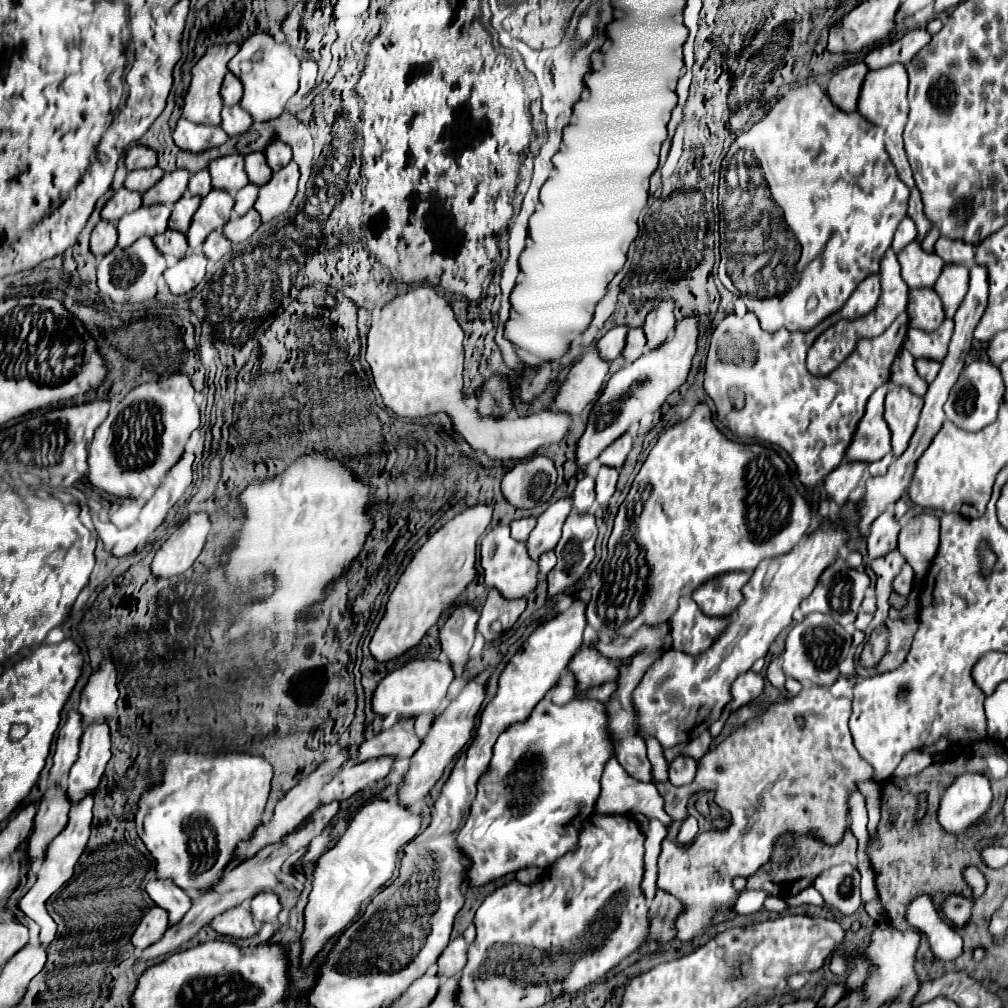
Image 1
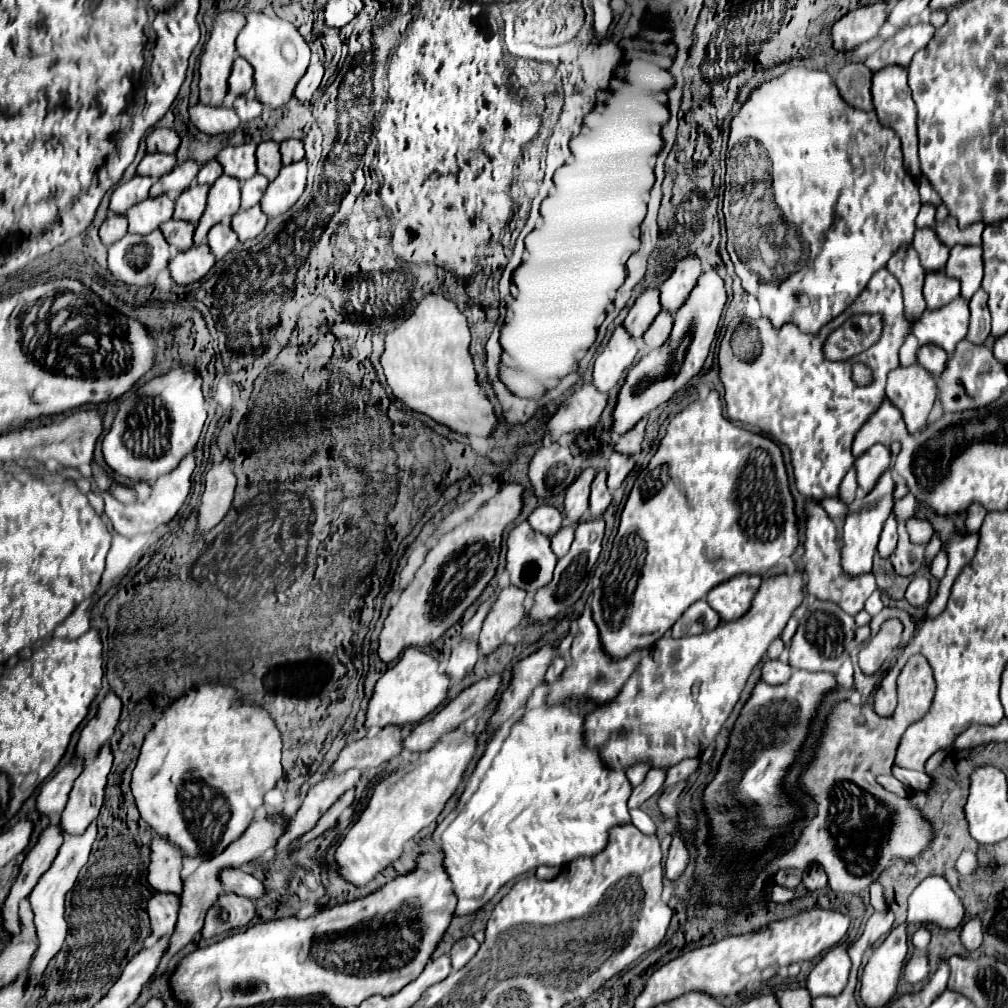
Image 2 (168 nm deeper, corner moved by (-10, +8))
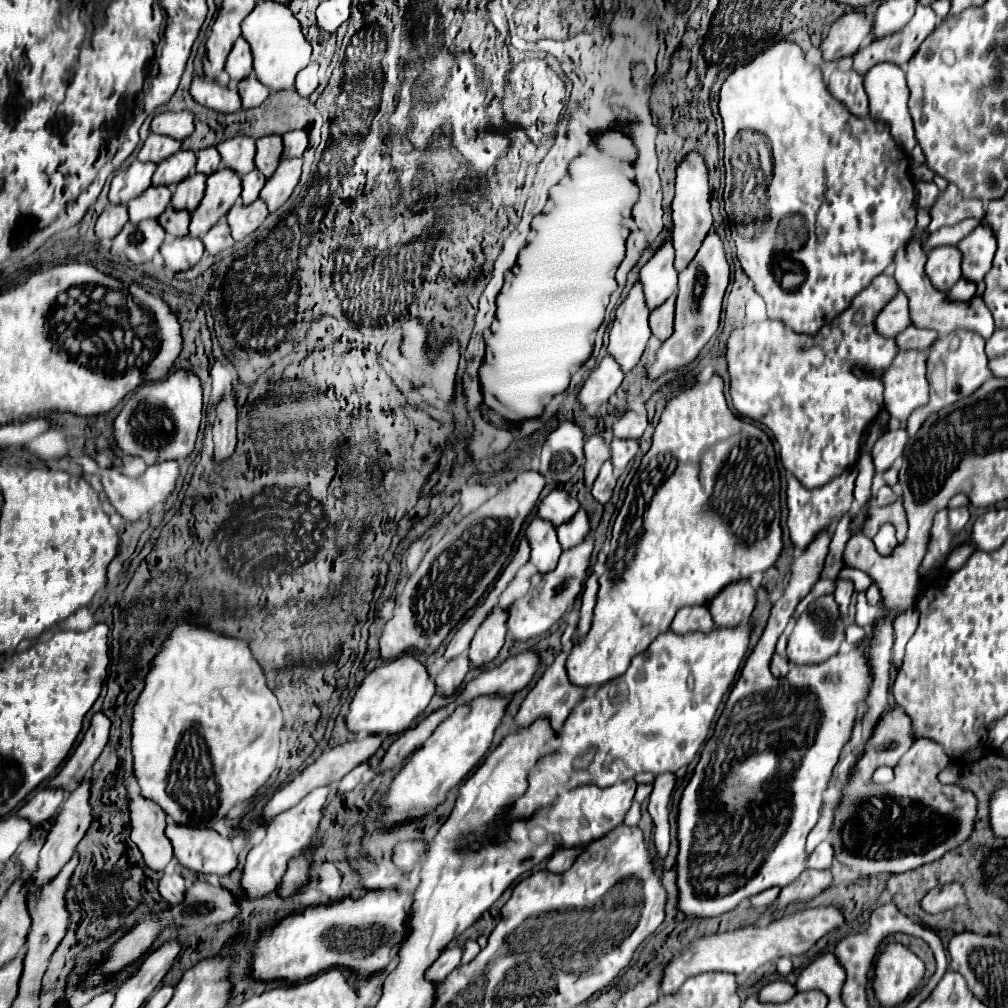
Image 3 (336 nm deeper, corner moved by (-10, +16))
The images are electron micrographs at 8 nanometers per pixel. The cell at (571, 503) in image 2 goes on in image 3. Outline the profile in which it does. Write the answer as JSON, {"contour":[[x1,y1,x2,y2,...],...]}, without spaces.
{"contour":[[591,436,587,442,585,442,585,474,583,474,583,480,585,480,585,486,593,486,597,474,599,474,599,468,601,464,611,456,609,452,609,444,599,438,599,436]]}

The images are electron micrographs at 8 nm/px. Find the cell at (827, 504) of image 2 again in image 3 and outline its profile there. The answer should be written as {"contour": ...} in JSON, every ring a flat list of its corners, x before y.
{"contour":[[825,594,811,602,799,616,787,644,787,658,791,664,819,664,839,652,839,644,845,640,845,620,841,618,839,604,833,594]]}

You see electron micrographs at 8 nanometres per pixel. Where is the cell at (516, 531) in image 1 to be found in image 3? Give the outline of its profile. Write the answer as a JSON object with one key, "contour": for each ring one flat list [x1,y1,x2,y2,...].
{"contour":[[553,490,541,500,537,508,537,516,543,520,549,520,553,526,561,526,563,522,571,520,571,516,577,510,579,510,577,500,573,500,565,490]]}

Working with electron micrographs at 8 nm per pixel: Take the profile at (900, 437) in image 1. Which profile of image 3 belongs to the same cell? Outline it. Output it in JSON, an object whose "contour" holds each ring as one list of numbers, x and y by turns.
{"contour":[[901,350,881,374,885,386,885,410,891,418,905,422,913,410,929,404,925,380,927,354,923,350]]}

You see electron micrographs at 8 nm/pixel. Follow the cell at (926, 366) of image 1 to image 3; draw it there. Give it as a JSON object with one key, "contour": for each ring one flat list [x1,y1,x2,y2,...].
{"contour":[[909,326,903,334,897,336,897,344,901,350,929,350,937,338,939,334,935,330,929,330,929,328,921,330,921,328]]}

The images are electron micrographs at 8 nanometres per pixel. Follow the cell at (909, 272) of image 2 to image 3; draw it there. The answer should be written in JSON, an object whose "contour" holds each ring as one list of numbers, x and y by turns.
{"contour":[[913,238,909,240,905,246,901,246,895,256,893,256,893,264,895,264,895,280,901,288,901,292,905,292,907,300,909,300,909,312,911,312,911,322,917,328,933,328,939,334,951,332,951,330,971,330,981,334,983,338,989,338,995,330,993,326,993,318,991,312,987,310,987,306,983,304,981,298,973,298,971,304,947,304,947,300,943,300,945,292,939,292,931,286,931,282,927,280,927,274,923,270,925,266,925,250,923,246]]}

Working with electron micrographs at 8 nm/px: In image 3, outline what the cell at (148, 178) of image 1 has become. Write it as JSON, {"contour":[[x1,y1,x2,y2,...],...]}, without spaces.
{"contour":[[149,134,149,138,145,140,143,148,139,150,137,158,141,162,163,162,167,160,167,156,173,156,175,152,179,152,181,142,171,138,171,136,161,136,161,134]]}

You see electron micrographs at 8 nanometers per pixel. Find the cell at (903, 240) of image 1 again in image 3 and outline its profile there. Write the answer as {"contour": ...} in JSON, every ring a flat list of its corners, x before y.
{"contour":[[915,182,915,190,917,190,917,208,921,208,921,210,929,210,933,204,935,204,935,200,937,200,937,196,939,196,939,190,937,190,937,186,933,184,933,182,929,182,929,184,925,184,925,182]]}

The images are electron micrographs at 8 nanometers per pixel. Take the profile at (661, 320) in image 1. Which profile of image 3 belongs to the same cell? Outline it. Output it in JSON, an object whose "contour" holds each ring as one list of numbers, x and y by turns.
{"contour":[[689,154,677,168,677,186,673,200,673,248,675,248,675,270,681,272,699,252,701,242,705,240,713,218,709,212,709,182,707,182,707,166,701,154]]}

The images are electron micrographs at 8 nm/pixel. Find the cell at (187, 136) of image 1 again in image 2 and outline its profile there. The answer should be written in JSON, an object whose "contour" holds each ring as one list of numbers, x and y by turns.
{"contour":[[195,104,189,108,191,124,195,124,201,132,219,134,219,132,233,132,239,126,239,116,233,108,225,106,207,106]]}

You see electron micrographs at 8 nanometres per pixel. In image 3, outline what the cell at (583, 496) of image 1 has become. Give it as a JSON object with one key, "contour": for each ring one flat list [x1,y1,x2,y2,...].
{"contour":[[607,460,603,466,601,466,601,472,593,484,593,498,601,504,607,504,611,500,611,494,613,494,613,488,615,488,615,476,613,476,613,466,611,466,611,460]]}

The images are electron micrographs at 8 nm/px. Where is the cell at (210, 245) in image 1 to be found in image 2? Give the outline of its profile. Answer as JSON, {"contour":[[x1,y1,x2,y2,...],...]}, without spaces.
{"contour":[[229,220,215,224,215,228,211,228,211,232,207,234,207,242,217,260,221,260,225,254,229,254,239,244,233,228,229,226]]}

